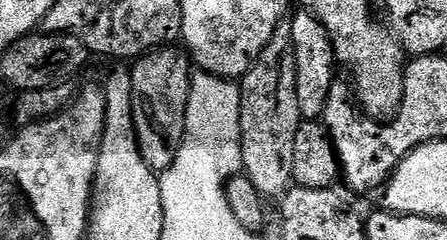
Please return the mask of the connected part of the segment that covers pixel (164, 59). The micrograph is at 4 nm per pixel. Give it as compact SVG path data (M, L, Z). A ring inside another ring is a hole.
M158 48L141 55L131 66L133 119L141 155L154 172L171 168L185 139L185 113L191 89L191 59L184 49Z

